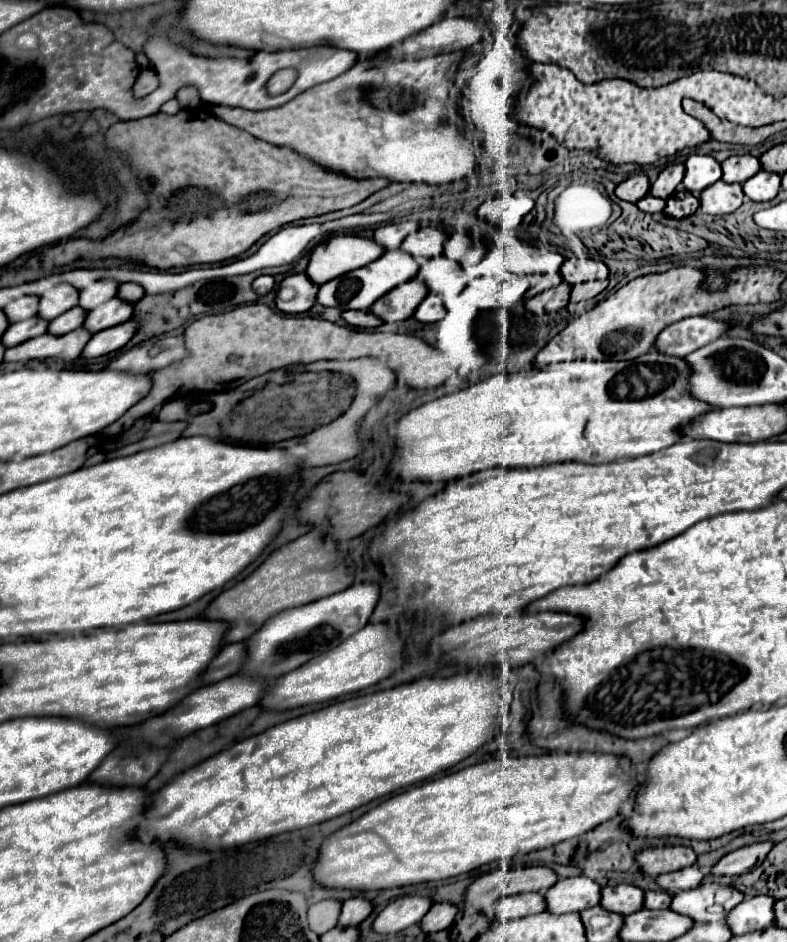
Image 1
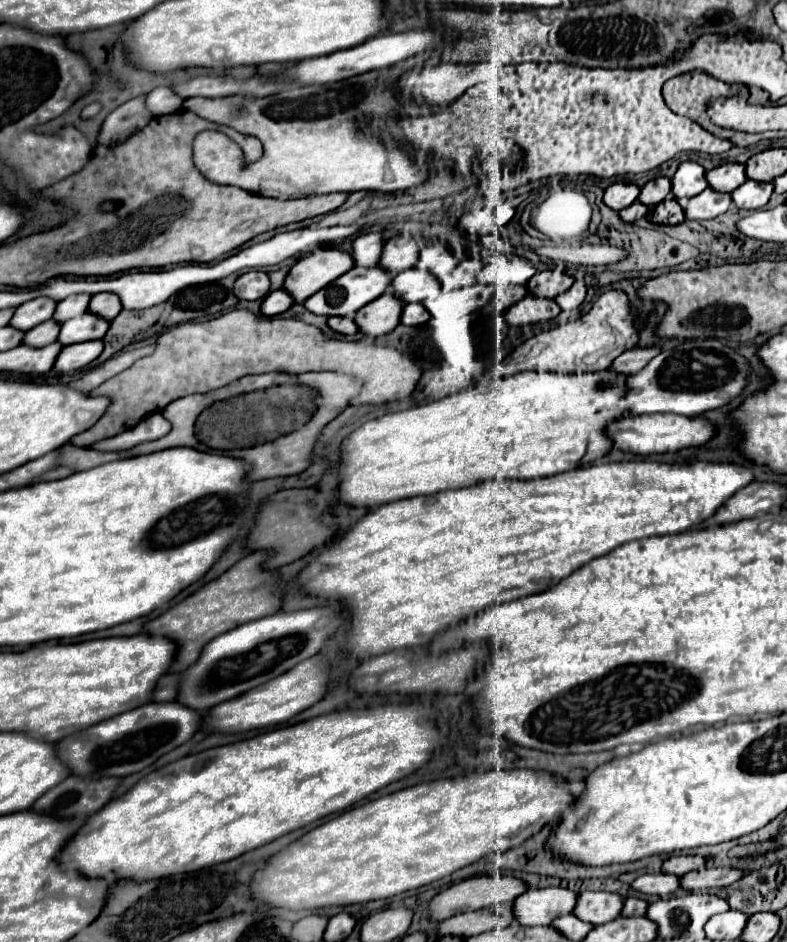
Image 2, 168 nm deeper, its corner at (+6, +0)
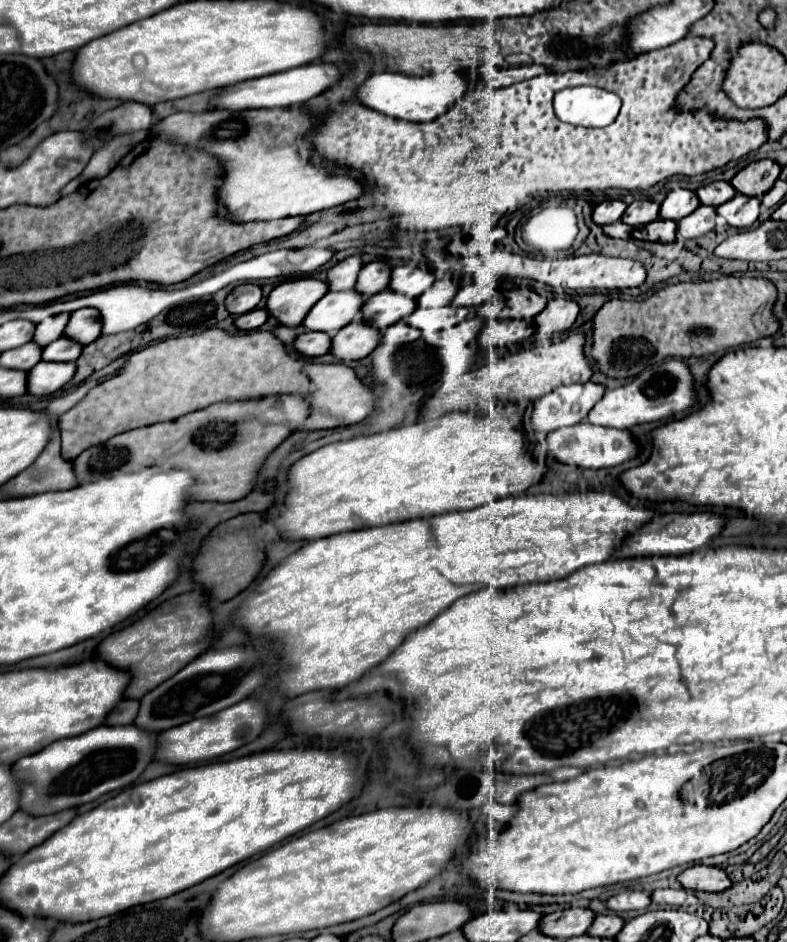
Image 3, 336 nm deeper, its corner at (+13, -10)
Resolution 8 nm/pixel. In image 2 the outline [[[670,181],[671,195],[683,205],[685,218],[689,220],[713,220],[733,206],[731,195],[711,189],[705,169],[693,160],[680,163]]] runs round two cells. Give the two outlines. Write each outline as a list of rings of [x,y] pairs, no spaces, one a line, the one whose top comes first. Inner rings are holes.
[[[693,160],[680,163],[670,181],[672,183],[671,195],[682,205],[709,187],[705,169]]]
[[[707,187],[703,193],[691,197],[683,205],[685,218],[692,221],[713,220],[724,215],[733,206],[730,194],[715,192]]]

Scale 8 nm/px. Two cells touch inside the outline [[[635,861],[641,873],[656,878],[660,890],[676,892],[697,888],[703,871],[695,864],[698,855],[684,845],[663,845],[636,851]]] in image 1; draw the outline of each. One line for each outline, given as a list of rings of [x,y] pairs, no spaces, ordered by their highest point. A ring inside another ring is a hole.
[[[663,845],[636,851],[634,857],[642,874],[656,878],[659,875],[679,871],[679,869],[695,864],[698,855],[691,847]]]
[[[697,864],[689,865],[679,871],[665,873],[656,877],[656,883],[660,890],[670,892],[674,895],[676,892],[697,888],[703,881],[703,871]]]

